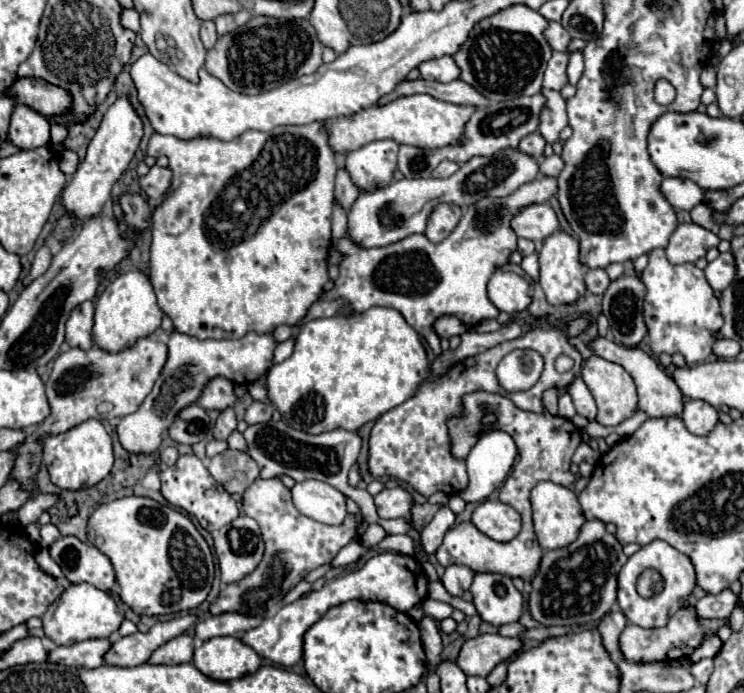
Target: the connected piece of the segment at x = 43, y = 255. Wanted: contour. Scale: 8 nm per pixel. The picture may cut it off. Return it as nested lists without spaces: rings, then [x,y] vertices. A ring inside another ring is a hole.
[[[44,241],[44,245],[36,251],[36,259],[34,259],[34,263],[32,263],[32,269],[30,269],[28,277],[24,279],[24,285],[28,285],[32,279],[40,277],[40,275],[50,267],[50,263],[52,263],[52,251],[50,251],[50,247],[48,247],[48,241]]]

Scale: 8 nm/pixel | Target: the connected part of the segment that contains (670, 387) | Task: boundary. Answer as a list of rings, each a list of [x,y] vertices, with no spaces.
[[[596,339],[592,345],[592,351],[598,355],[598,357],[604,357],[612,363],[618,363],[622,365],[630,377],[634,379],[636,387],[638,387],[638,407],[648,415],[648,417],[656,417],[656,419],[662,419],[662,417],[680,417],[682,415],[682,409],[684,409],[684,399],[682,399],[682,393],[680,389],[676,387],[674,379],[666,373],[666,369],[652,357],[648,355],[646,351],[638,349],[638,347],[624,347],[624,345],[618,345],[618,343],[612,343],[608,339]]]

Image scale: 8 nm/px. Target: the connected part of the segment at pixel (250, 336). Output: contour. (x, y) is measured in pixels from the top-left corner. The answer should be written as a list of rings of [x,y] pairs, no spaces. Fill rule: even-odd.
[[[174,331],[168,339],[168,361],[166,361],[154,389],[148,393],[144,403],[138,407],[138,411],[122,417],[116,425],[120,445],[130,455],[144,455],[144,453],[158,451],[164,435],[168,433],[170,425],[176,421],[178,413],[182,409],[186,409],[188,405],[196,403],[198,397],[202,395],[204,387],[214,377],[224,377],[224,379],[236,381],[236,383],[242,383],[242,377],[244,377],[244,385],[250,385],[272,367],[274,347],[276,347],[276,339],[272,333],[250,331],[242,339],[196,341],[188,335],[180,335]],[[184,381],[190,383],[190,387],[186,387]]]

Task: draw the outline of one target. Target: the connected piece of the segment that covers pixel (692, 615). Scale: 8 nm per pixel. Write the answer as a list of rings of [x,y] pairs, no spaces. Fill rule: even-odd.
[[[682,607],[676,615],[670,617],[670,621],[660,629],[642,629],[636,625],[626,625],[626,629],[620,635],[620,651],[628,661],[636,663],[654,663],[654,661],[672,661],[690,655],[702,639],[716,635],[722,625],[726,625],[728,619],[702,619],[698,617],[694,607]]]

